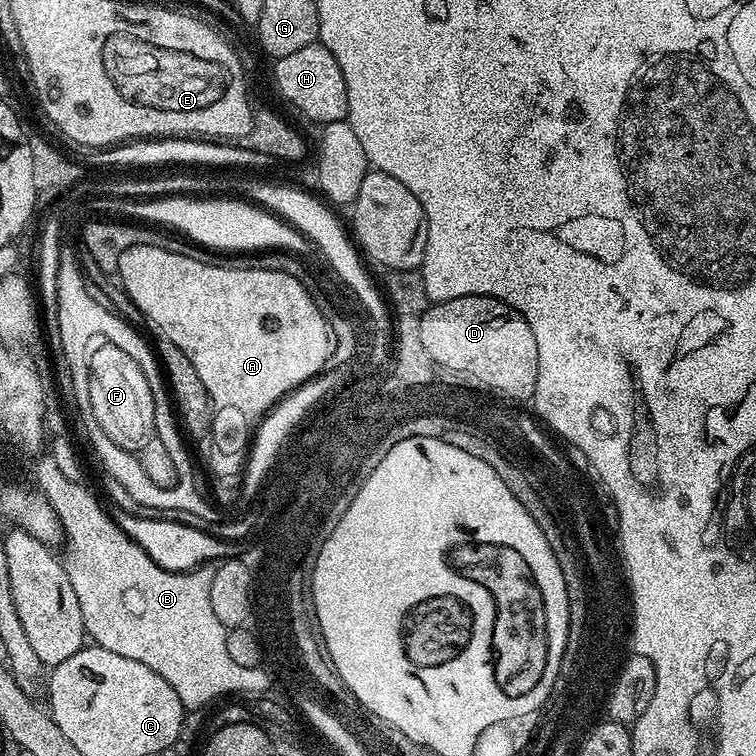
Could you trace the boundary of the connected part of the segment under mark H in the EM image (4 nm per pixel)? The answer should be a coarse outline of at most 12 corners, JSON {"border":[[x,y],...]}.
{"border":[[322,43],[275,61],[288,104],[320,126],[348,119],[346,78]]}

